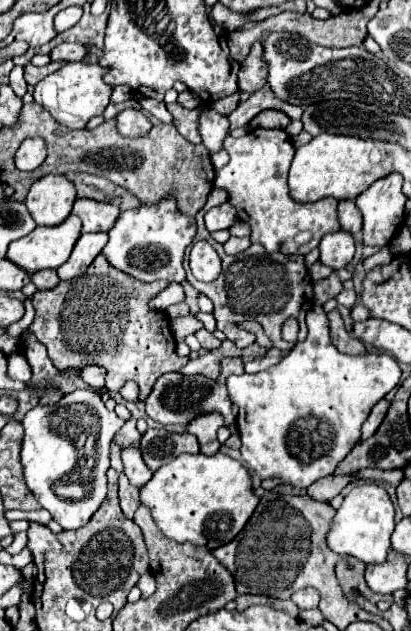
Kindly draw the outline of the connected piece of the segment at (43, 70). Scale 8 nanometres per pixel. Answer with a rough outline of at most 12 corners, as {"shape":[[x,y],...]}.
{"shape":[[60,62],[24,68],[24,78],[28,84],[38,84],[48,74],[60,68]]}

